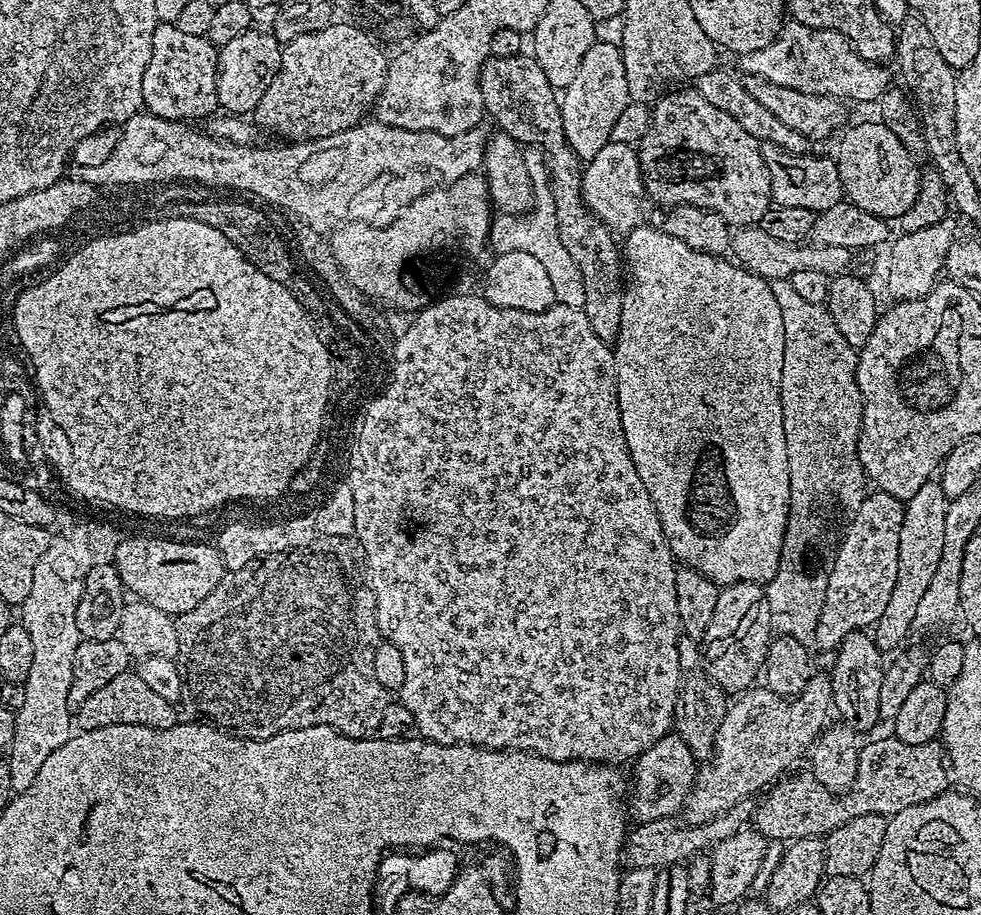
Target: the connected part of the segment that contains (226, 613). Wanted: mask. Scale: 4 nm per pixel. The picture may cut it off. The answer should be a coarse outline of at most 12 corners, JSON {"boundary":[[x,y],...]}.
{"boundary":[[355,536],[225,571],[183,687],[245,740],[381,731]]}

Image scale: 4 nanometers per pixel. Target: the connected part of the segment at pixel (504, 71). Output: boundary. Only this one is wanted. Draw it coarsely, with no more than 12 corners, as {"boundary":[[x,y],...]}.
{"boundary":[[531,54],[491,55],[484,110],[548,155],[558,234],[586,282],[584,312],[615,345],[622,248],[586,206],[557,89]]}

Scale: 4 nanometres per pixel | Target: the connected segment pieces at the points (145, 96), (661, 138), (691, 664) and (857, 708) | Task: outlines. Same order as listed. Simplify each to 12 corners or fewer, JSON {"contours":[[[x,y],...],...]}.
{"contours":[[[157,23],[142,104],[194,122],[217,111],[217,45]],[[688,86],[638,145],[649,197],[732,226],[773,207],[760,141]],[[678,638],[675,735],[712,754],[730,700],[704,668],[701,645]],[[845,636],[830,669],[833,705],[860,734],[881,719],[886,663],[875,639]]]}

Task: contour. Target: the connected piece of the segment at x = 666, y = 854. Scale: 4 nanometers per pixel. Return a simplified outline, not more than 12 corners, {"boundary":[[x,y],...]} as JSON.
{"boundary":[[741,802],[706,824],[669,818],[624,837],[622,860],[633,868],[688,862],[745,827]]}

